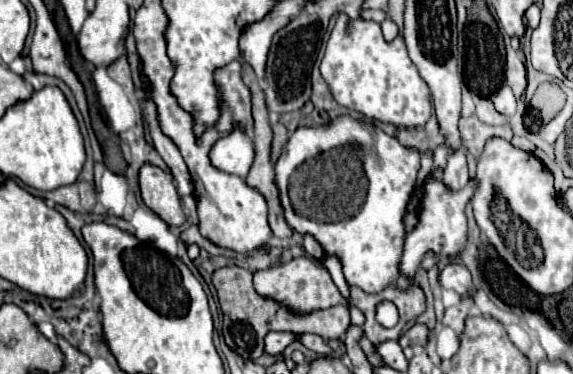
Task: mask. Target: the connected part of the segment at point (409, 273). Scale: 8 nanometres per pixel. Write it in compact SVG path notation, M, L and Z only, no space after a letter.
M438 178L426 182L426 196L422 200L422 214L418 216L420 224L412 230L412 234L406 236L406 246L404 246L404 256L400 264L400 272L412 280L416 270L420 268L422 258L428 252L434 252L434 256L446 256L446 258L458 258L460 252L466 246L468 240L468 220L466 220L466 204L472 200L476 192L477 181L470 180L460 192L450 192Z

